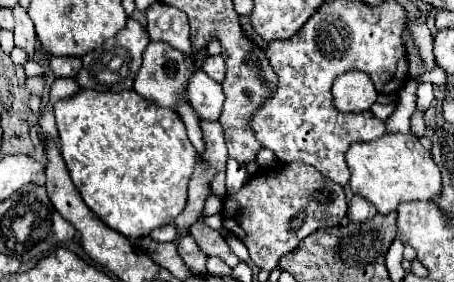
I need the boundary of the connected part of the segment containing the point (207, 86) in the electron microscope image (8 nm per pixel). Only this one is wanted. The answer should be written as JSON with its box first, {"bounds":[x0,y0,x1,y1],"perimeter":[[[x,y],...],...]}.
{"bounds":[186,68,224,120],"perimeter":[[[200,68],[194,70],[194,76],[190,78],[190,84],[186,86],[186,94],[188,94],[188,102],[192,110],[202,120],[218,120],[222,104],[224,104],[222,88],[218,82],[206,76]]]}

